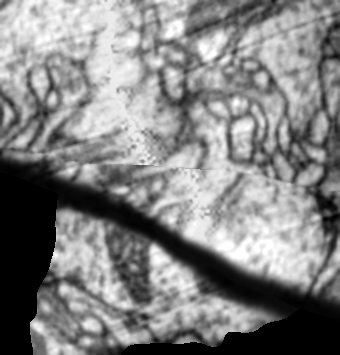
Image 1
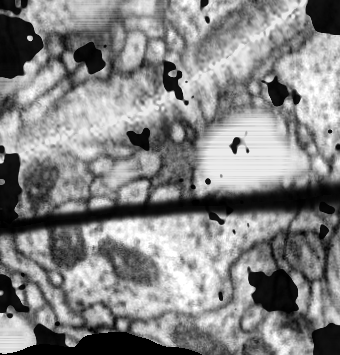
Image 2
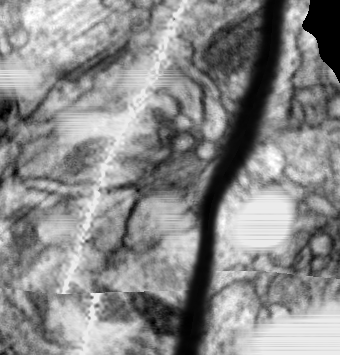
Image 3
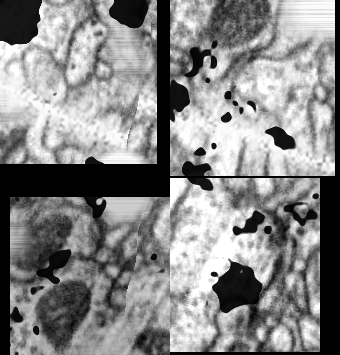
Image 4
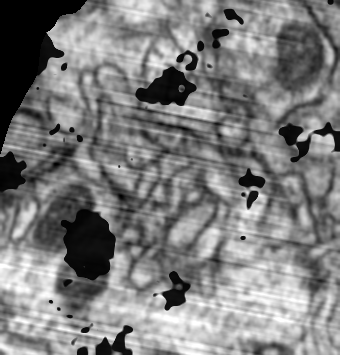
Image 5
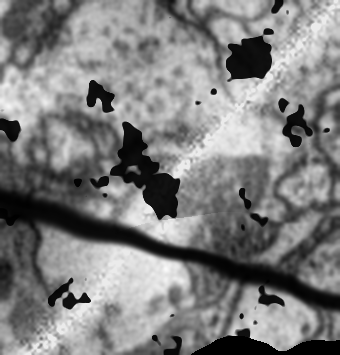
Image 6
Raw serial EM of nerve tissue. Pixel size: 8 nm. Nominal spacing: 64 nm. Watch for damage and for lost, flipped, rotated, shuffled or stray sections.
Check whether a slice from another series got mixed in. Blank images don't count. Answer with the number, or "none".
6

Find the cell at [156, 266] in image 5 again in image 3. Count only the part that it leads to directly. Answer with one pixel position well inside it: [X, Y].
[91, 261]

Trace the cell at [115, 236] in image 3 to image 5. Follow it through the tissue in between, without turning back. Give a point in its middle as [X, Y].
[154, 222]

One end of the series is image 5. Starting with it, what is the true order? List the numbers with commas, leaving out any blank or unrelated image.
5, 4, 1, 2, 3

